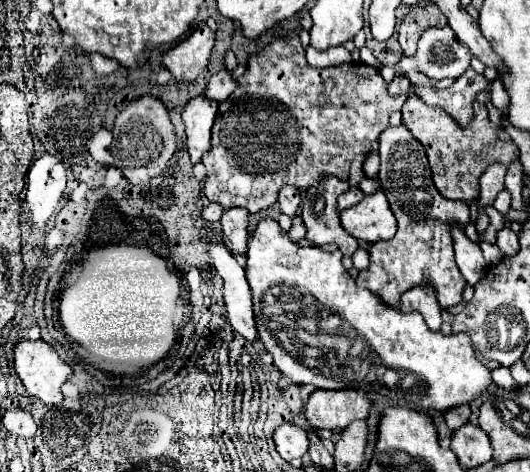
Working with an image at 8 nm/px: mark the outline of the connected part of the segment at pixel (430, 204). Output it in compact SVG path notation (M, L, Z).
M402 125L388 127L380 135L380 161L382 167L378 179L398 221L398 231L390 241L378 241L370 247L370 267L360 271L356 285L372 291L390 307L398 307L400 295L416 285L432 287L444 309L458 305L462 301L466 279L454 261L452 227L458 225L462 231L466 229L470 221L468 203L450 201L438 193L424 147Z

